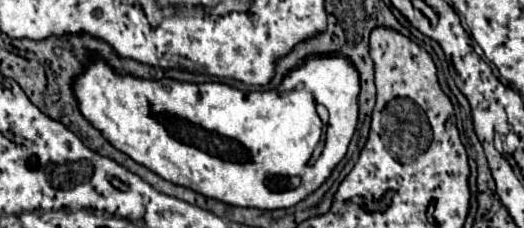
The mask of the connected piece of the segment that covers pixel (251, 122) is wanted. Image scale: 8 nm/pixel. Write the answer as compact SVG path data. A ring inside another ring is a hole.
M337 52L309 54L301 66L295 66L283 76L279 90L265 92L243 92L221 82L191 84L173 78L133 78L131 74L115 72L95 54L91 54L85 70L73 78L73 92L77 94L81 116L97 128L111 146L173 184L225 204L261 210L289 208L327 180L331 170L345 156L355 132L359 90L357 68L349 58ZM319 106L327 108L327 120L319 116Z

